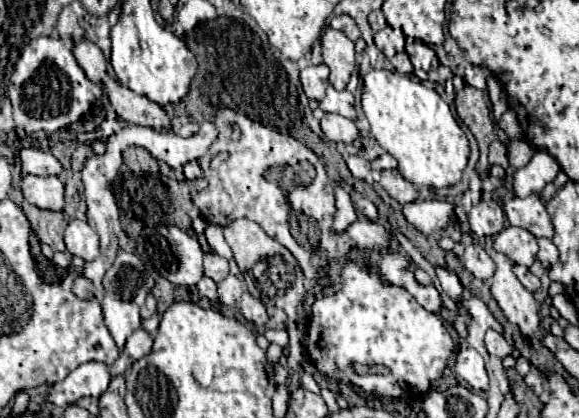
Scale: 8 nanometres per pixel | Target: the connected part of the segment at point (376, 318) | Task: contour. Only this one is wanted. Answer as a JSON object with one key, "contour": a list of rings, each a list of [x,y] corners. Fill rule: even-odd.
{"contour":[[[347,259],[341,269],[341,279],[343,287],[337,293],[319,297],[311,305],[311,321],[303,347],[317,371],[327,377],[327,381],[345,383],[365,395],[381,395],[393,401],[427,393],[431,381],[443,377],[453,355],[453,339],[443,321],[435,313],[425,311],[403,287],[393,287],[379,271],[371,271],[365,261]]]}

